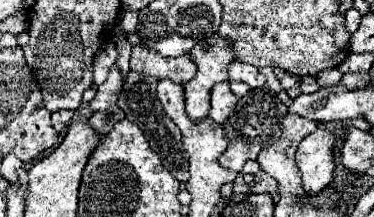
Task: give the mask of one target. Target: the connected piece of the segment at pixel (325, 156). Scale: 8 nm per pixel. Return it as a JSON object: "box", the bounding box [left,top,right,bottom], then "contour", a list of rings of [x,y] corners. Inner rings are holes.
{"box":[296,127,336,193],"contour":[[[320,127],[300,141],[296,161],[308,193],[318,193],[332,181],[334,145],[336,135]]]}

